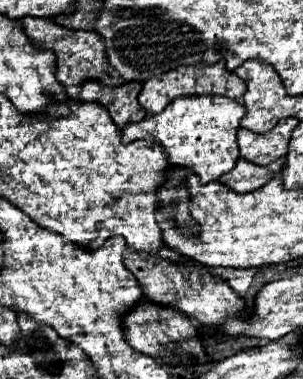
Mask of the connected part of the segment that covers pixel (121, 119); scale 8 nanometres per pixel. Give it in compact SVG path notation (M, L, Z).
M99 81L99 89L95 87L93 91L89 89L89 85L81 85L79 99L81 101L99 99L99 105L103 105L109 111L113 123L119 129L123 129L125 125L137 123L147 115L145 109L137 101L139 91L141 91L141 83L135 83L135 81L117 85L117 87L107 87L107 85L101 85L101 81Z

